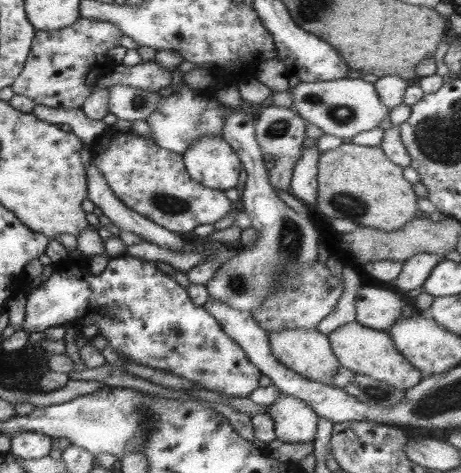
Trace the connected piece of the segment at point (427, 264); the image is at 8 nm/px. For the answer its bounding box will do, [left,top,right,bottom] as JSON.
[389,253,442,294]

